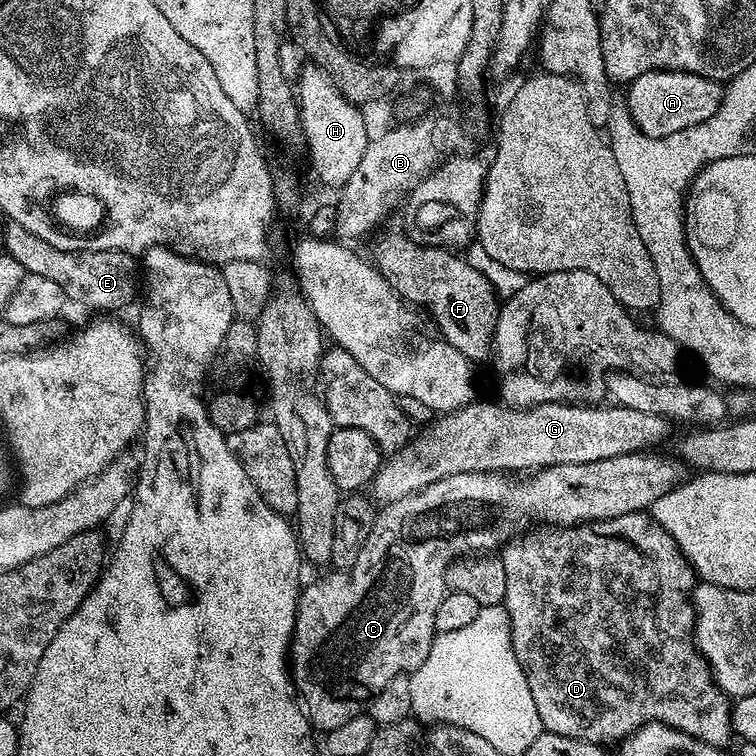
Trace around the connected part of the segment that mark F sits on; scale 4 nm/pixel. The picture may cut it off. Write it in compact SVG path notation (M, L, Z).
M403 231L400 232L384 232L377 238L376 245L372 248L372 256L370 255L371 263L384 275L386 282L390 282L392 289L409 305L417 304L432 315L433 322L440 327L439 335L447 340L450 346L454 346L454 350L462 353L469 362L487 361L498 311L498 297L492 291L492 284L485 276L478 274L478 270L474 270L463 255L447 248L418 244L411 236Z

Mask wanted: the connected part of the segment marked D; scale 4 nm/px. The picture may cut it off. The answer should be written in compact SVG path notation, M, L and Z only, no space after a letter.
M647 511L634 514L622 514L622 518L594 520L575 526L552 526L547 530L529 531L519 538L504 545L498 559L506 570L506 598L503 607L510 618L512 649L526 674L530 686L530 698L538 709L538 718L542 718L544 731L553 732L570 739L587 740L599 745L604 740L619 742L643 724L665 724L677 728L679 732L690 734L702 742L724 748L728 739L733 739L732 704L729 697L712 679L712 670L708 661L696 649L694 633L696 630L696 611L692 609L692 589L698 583L698 577L692 570L687 558L680 552L680 547L670 538L657 520L652 519Z

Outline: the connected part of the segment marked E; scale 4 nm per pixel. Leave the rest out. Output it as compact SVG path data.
M11 222L5 223L3 251L18 262L29 276L50 278L62 286L69 301L77 300L88 308L101 308L101 313L112 314L115 308L124 308L138 296L138 260L133 253L114 250L71 252L58 250L50 242L42 242L30 230Z

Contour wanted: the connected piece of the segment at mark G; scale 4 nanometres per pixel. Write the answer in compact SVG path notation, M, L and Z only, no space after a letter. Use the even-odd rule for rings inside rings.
M473 402L457 412L443 413L431 421L433 424L421 436L420 433L413 435L405 448L391 453L372 479L371 499L381 500L381 505L387 506L450 474L524 474L550 466L578 466L602 458L618 458L622 454L653 449L654 444L663 442L670 428L663 416L619 406L596 408L562 403L509 410L496 402L480 403Z

